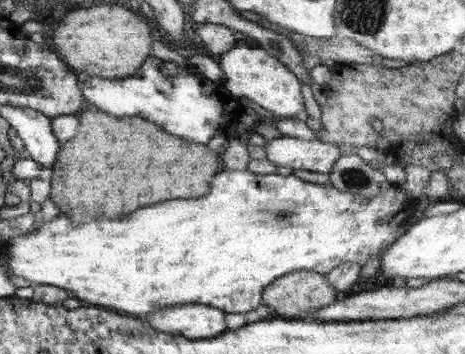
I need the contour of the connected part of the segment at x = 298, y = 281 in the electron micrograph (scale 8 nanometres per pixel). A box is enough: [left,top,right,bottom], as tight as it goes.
[264,270,339,318]

